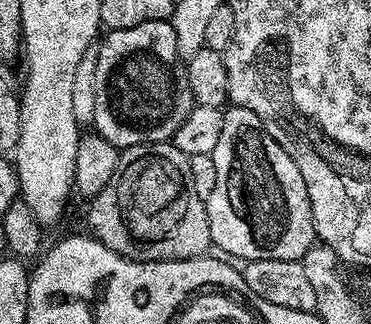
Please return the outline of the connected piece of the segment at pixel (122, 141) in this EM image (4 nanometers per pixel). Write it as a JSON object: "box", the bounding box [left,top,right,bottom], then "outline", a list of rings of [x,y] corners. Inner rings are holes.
{"box":[92,22,195,150],"outline":[[[139,22],[139,26],[127,30],[106,31],[96,50],[99,62],[95,66],[92,127],[97,133],[119,150],[172,141],[175,130],[183,126],[183,120],[195,106],[172,23]]]}

